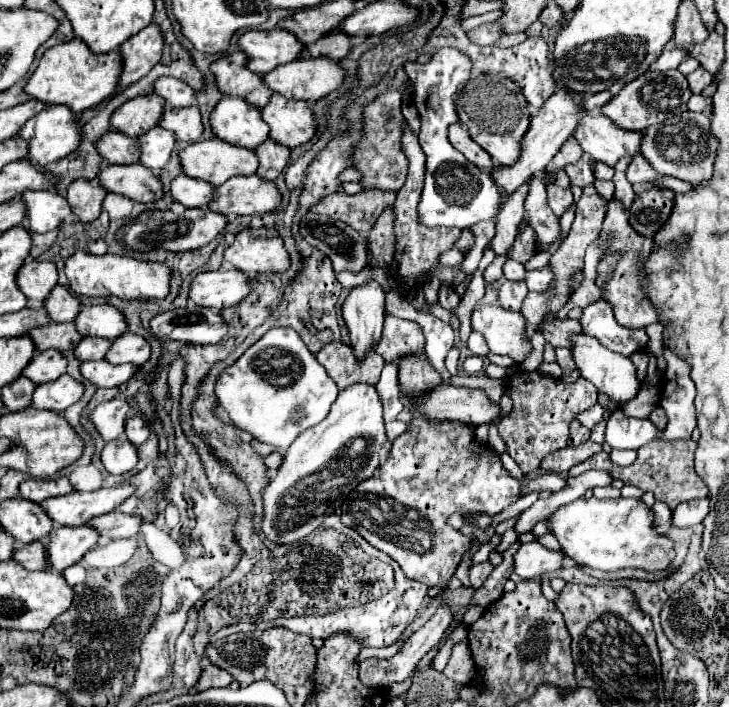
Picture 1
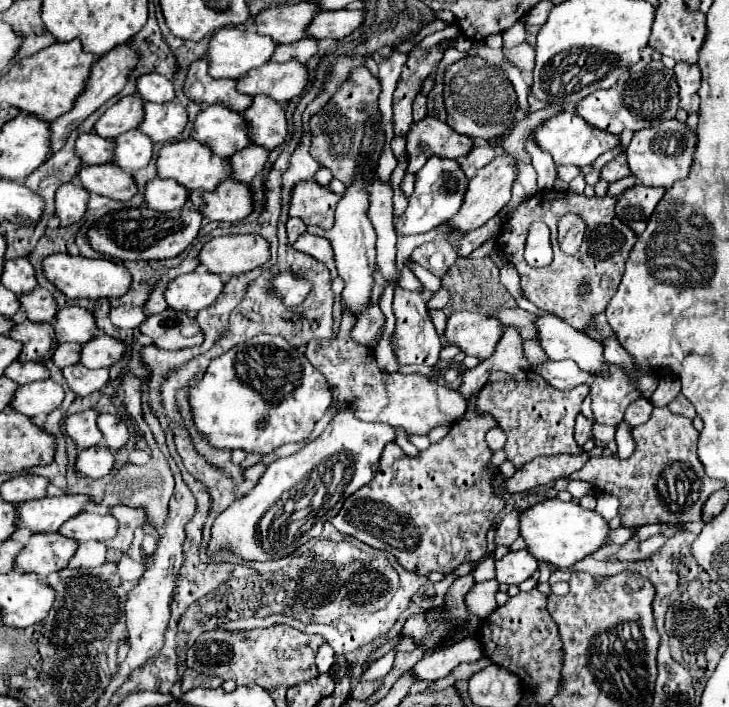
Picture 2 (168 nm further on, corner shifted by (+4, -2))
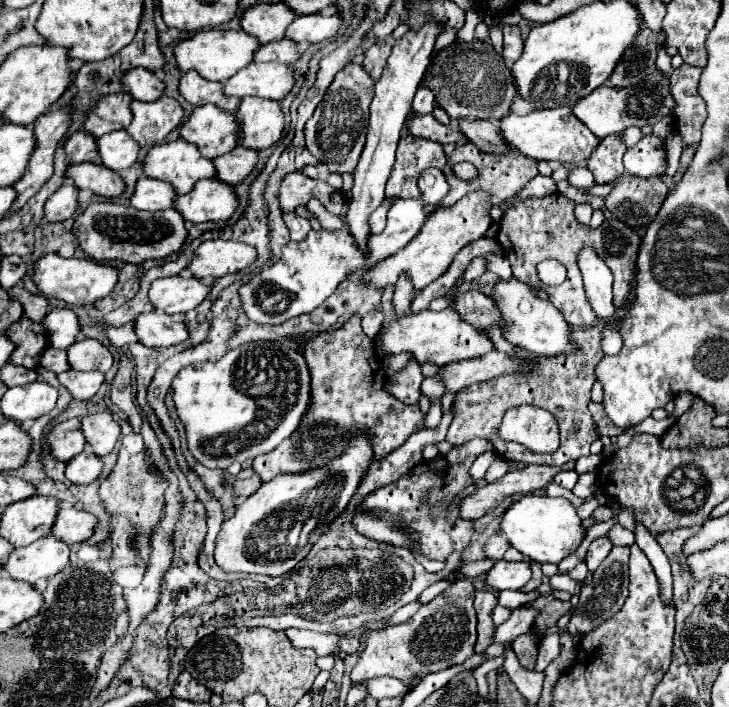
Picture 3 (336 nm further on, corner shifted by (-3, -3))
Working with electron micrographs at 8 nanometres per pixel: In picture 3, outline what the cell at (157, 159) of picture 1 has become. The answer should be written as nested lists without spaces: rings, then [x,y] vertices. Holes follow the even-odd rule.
[[[118,130],[98,138],[98,150],[102,156],[102,164],[114,172],[120,172],[136,164],[140,144],[126,130]]]

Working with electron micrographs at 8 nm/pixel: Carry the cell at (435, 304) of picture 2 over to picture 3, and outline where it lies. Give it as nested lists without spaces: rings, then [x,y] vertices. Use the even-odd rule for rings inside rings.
[[[476,258],[468,266],[462,275],[462,279],[459,284],[463,284],[466,281],[472,281],[479,278],[485,272],[486,260],[484,258]]]

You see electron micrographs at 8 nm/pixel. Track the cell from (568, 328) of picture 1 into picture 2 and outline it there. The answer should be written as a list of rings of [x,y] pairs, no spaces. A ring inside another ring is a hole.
[[[503,307],[495,313],[495,317],[501,321],[503,327],[513,325],[523,339],[535,339],[537,337],[537,331],[535,331],[535,319],[537,317],[519,309],[519,307],[513,307],[513,309]]]

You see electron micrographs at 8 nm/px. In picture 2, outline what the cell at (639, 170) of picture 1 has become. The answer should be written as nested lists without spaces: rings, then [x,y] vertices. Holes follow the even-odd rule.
[[[625,153],[617,155],[613,161],[609,161],[601,171],[599,171],[599,179],[605,179],[605,181],[617,181],[617,179],[623,179],[629,175],[629,167],[627,167],[627,161],[625,161]]]

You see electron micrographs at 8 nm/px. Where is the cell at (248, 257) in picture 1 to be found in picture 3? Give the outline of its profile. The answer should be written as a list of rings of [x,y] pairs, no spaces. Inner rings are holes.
[[[210,240],[200,244],[188,270],[192,270],[196,278],[212,280],[244,270],[252,266],[256,258],[258,252],[250,244],[234,242],[234,240]]]

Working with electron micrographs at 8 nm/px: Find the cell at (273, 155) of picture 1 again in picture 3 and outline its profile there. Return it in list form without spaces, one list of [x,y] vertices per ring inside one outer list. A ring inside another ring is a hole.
[[[236,146],[232,154],[224,154],[220,158],[214,158],[214,166],[218,172],[218,180],[226,184],[240,184],[258,164],[258,152],[248,150],[244,146]]]

